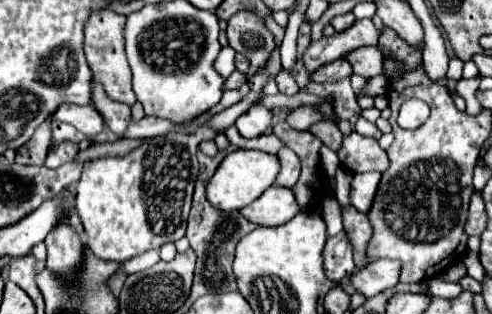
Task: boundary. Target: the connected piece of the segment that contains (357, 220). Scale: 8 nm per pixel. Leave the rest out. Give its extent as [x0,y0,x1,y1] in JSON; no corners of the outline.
[342,207,372,269]

